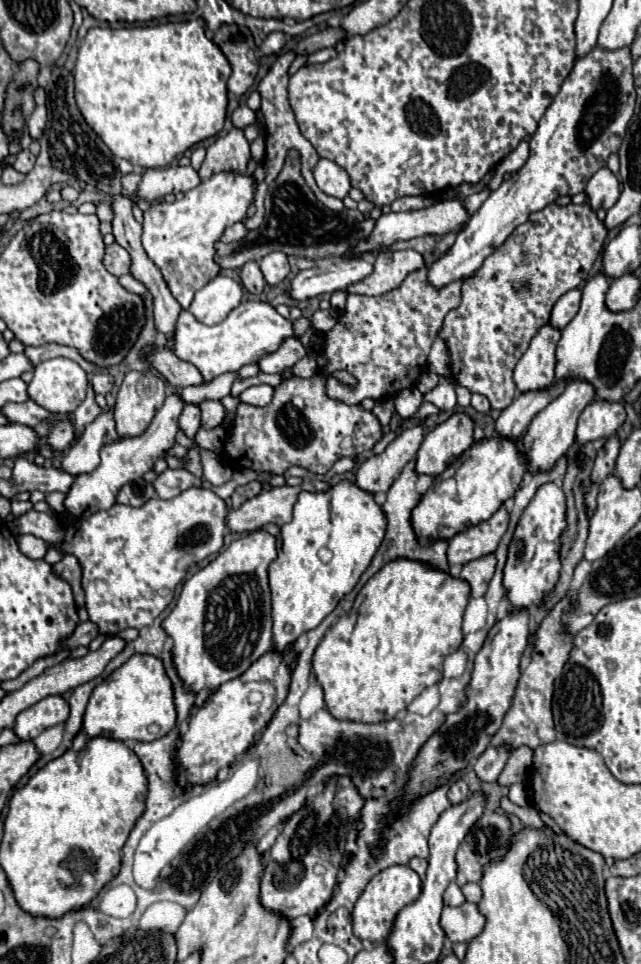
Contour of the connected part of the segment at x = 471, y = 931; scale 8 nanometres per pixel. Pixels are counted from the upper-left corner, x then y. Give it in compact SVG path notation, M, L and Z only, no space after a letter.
M464 902L458 908L446 906L440 924L450 942L468 944L468 940L474 940L484 930L484 914L472 902Z

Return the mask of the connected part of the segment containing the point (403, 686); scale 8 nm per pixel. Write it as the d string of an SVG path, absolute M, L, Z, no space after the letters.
M394 560L376 572L358 592L352 610L340 616L324 634L312 656L312 674L324 690L328 712L336 720L356 720L362 724L392 720L424 688L438 684L442 680L444 658L462 644L462 614L468 594L470 588L466 582L414 560Z

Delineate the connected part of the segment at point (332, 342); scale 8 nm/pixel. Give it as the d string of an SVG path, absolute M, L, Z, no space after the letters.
M422 268L412 272L400 288L382 296L348 294L344 314L338 318L336 326L324 334L324 350L330 364L322 368L322 372L332 374L336 370L348 370L356 378L356 384L350 386L328 378L326 394L346 404L358 404L368 396L374 400L392 398L392 394L404 388L416 386L420 372L426 370L428 352L444 316L460 304L460 284L462 280L436 290L426 282L426 268Z

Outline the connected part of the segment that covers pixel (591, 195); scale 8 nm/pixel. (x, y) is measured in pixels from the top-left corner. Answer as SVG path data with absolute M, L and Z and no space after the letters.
M600 168L588 182L586 186L588 194L588 204L598 210L598 208L612 208L620 196L620 182L614 176L610 168Z

